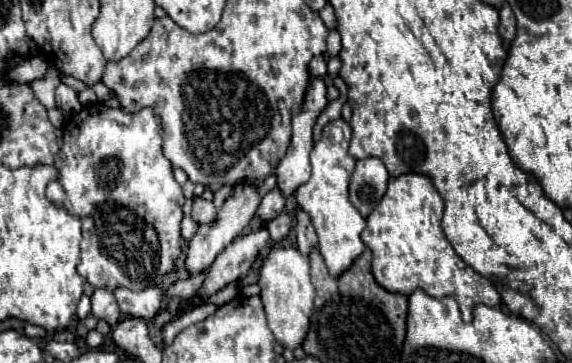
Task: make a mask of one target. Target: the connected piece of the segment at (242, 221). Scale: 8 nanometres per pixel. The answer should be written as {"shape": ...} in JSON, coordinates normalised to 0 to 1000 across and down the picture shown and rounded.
{"shape":[[[420,496],[416,507],[406,512],[406,534],[395,545],[395,556],[388,562],[388,573],[381,579],[381,595],[374,612],[367,617],[350,617],[346,639],[336,650],[336,661],[329,667],[325,683],[325,749],[329,755],[350,755],[350,749],[364,749],[371,722],[378,716],[378,705],[409,661],[416,656],[441,612],[441,601],[448,595],[448,579],[458,556],[458,523],[455,507],[441,501],[441,496]]]}

